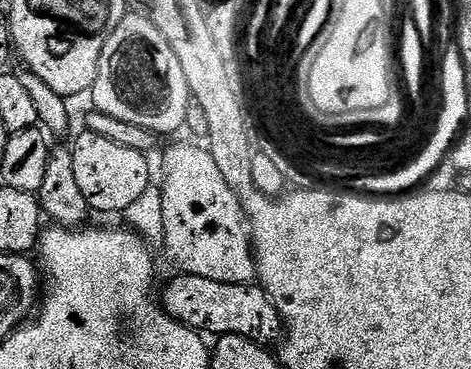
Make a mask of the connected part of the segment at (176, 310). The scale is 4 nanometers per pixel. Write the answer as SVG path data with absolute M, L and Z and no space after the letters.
M182 273L177 277L178 279L173 279L166 285L162 295L160 292L159 302L162 309L184 327L206 336L213 335L212 337L244 335L251 342L262 345L273 345L273 342L276 344L282 338L281 314L275 309L264 287L248 283L220 284L210 278Z

